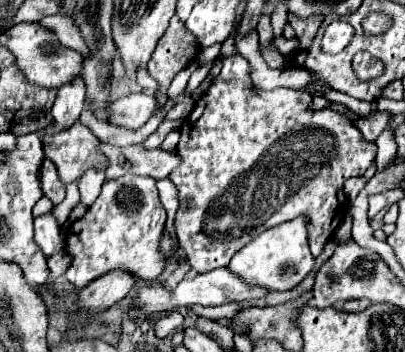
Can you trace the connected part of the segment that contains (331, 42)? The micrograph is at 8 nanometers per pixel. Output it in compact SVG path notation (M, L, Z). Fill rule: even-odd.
M333 21L327 25L323 39L321 39L321 51L323 53L337 54L353 39L353 27L347 21Z

